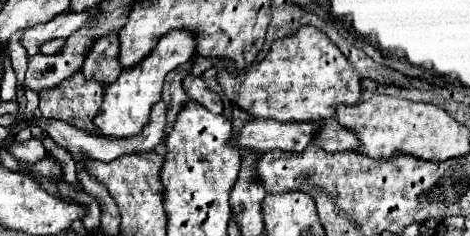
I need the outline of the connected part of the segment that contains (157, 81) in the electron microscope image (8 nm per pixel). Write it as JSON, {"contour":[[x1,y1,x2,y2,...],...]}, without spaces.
{"contour":[[171,30,157,42,153,52,147,58,143,58,143,62,135,64,133,68,125,68,113,84,105,86,101,112,93,120,99,134,109,138,125,138,139,134,141,128,149,122,151,106,161,98,161,88,167,72,187,62,193,56,193,52,195,52,193,34,189,34,189,30]]}

